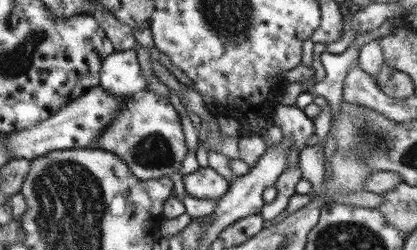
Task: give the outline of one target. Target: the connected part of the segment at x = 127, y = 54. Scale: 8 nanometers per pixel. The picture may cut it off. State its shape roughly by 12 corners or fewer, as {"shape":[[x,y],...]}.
{"shape":[[134,48],[102,59],[99,85],[128,97],[146,89]]}

